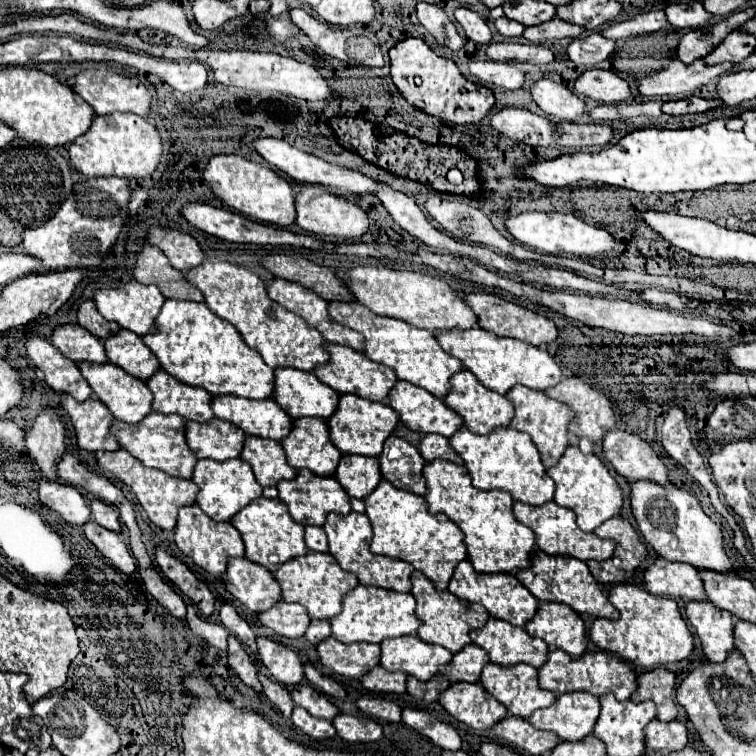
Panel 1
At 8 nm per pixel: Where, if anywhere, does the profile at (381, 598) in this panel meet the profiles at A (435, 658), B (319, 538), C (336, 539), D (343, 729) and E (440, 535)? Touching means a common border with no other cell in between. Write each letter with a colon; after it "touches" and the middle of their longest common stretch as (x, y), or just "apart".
A: touches (397, 636)
B: apart
C: touches (384, 588)
D: apart
E: apart

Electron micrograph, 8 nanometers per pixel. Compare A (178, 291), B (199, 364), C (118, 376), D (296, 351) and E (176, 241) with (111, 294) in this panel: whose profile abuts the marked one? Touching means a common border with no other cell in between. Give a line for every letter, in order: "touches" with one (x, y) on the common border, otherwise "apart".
A: touches (151, 284)
B: touches (155, 319)
C: apart
D: apart
E: apart

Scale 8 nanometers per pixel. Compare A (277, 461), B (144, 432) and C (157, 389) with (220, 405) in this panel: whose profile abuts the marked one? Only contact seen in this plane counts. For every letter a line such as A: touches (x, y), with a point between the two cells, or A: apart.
A: touches (263, 437)
B: apart
C: touches (211, 407)

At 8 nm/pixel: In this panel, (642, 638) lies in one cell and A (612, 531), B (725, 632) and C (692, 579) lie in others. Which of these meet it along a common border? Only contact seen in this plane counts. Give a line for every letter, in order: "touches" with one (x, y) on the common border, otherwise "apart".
A: touches (618, 582)
B: touches (688, 626)
C: touches (659, 595)

